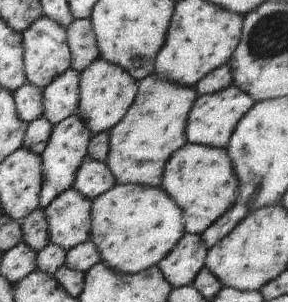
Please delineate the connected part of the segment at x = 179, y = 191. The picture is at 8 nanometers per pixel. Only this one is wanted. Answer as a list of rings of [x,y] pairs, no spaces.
[[[188,142],[168,161],[162,188],[177,201],[183,211],[185,229],[202,235],[221,219],[239,199],[241,181],[237,177],[227,148],[209,147]]]

